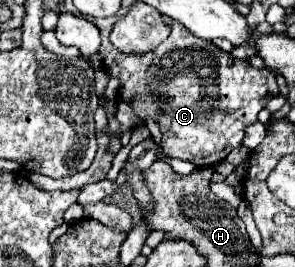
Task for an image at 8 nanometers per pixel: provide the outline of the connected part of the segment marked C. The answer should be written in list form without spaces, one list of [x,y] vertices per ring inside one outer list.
[[[164,18],[170,22],[172,32],[168,36],[168,42],[162,42],[156,46],[156,50],[148,54],[124,55],[111,43],[101,43],[100,55],[103,65],[112,76],[118,76],[122,80],[120,84],[120,96],[118,96],[118,110],[138,108],[130,106],[124,100],[120,100],[126,94],[140,98],[140,126],[146,124],[146,118],[156,118],[160,124],[160,130],[164,134],[162,144],[158,146],[158,156],[170,156],[184,162],[192,162],[196,168],[202,166],[216,166],[218,162],[226,160],[226,156],[242,144],[244,128],[254,124],[258,118],[258,112],[266,106],[266,102],[272,96],[278,96],[278,82],[274,74],[268,74],[268,70],[256,70],[246,60],[234,60],[228,52],[218,50],[208,40],[196,38],[194,34],[188,34],[184,26],[178,22],[172,22],[172,18]]]

